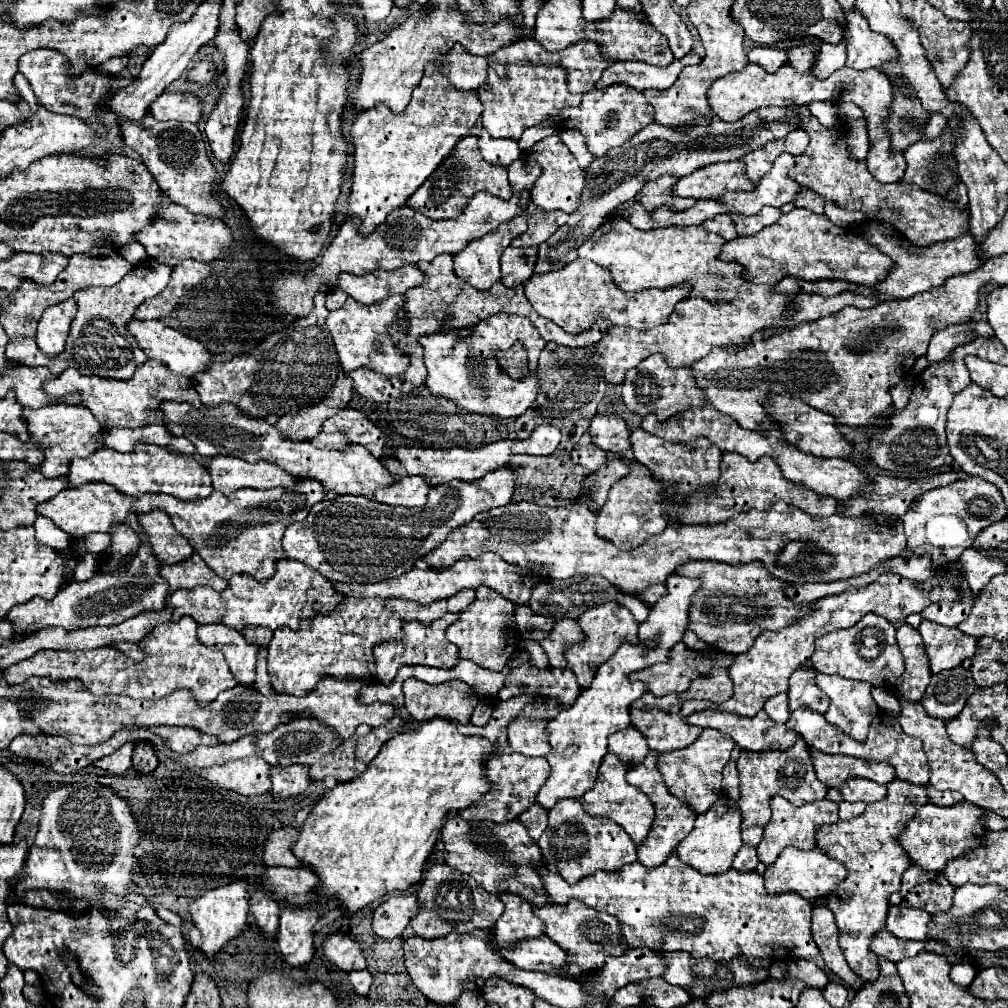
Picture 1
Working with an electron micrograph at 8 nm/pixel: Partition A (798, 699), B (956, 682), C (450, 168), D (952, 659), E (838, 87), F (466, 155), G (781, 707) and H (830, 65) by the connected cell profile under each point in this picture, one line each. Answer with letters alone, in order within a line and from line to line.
A
B
C F
D
E
G
H

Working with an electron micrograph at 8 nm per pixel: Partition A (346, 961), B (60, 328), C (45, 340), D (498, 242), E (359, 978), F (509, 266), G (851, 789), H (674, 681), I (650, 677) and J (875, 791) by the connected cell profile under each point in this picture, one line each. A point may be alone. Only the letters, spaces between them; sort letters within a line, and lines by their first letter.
A
B C
D
E
F
G J
H I

